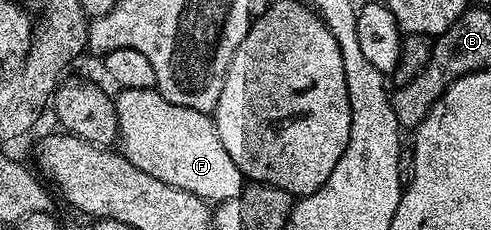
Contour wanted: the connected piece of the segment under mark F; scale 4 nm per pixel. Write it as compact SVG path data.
M156 89L121 90L118 95L115 101L119 150L135 168L213 204L238 197L243 188L241 169L231 160L227 148L223 148L223 140L219 140L209 114L171 104Z

